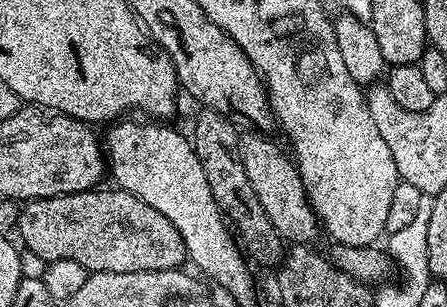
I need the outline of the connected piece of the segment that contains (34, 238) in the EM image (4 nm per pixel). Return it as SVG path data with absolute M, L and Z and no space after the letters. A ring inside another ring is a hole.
M98 187L96 189L88 189L86 193L64 193L63 195L55 195L54 197L40 197L34 201L26 201L20 206L17 214L16 236L21 236L20 244L30 249L34 253L36 260L41 263L48 263L55 259L75 259L75 263L79 263L85 267L89 273L134 273L135 271L167 271L168 269L179 269L186 264L185 244L183 243L183 235L179 235L179 231L175 231L175 223L171 223L171 219L167 219L164 215L159 215L159 211L155 211L155 207L147 207L147 203L143 203L143 199L135 199L135 195L131 195L127 191L116 187Z

